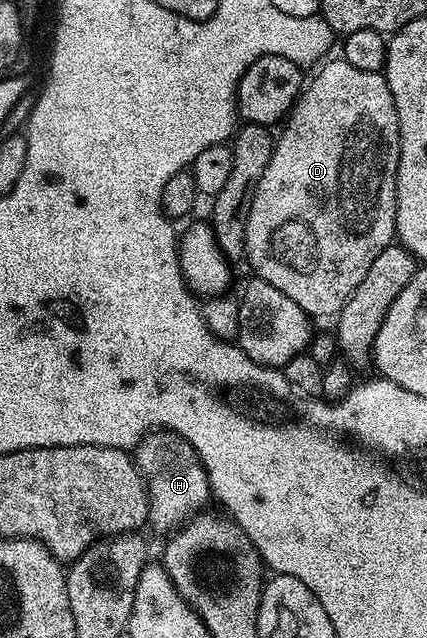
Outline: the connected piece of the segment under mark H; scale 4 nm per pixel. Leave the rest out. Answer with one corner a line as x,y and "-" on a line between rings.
154,429
146,433
132,452
132,457
141,471
145,487
149,490
149,517
147,523
150,528
153,526
157,531
172,532
194,513
200,512
204,508
201,506
205,502
210,502
211,492
205,466
201,464
201,459
195,453
193,446
182,435
178,435
176,431

